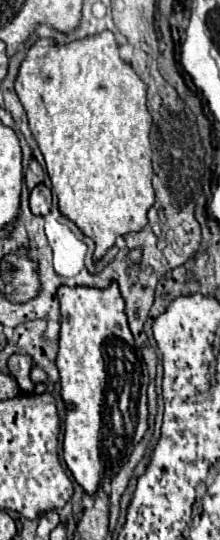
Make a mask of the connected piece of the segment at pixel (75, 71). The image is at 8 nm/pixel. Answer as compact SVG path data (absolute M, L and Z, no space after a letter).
M104 30L100 34L94 34L94 36L88 36L88 38L82 38L82 40L74 40L74 42L68 42L64 46L58 46L56 40L52 38L38 38L32 48L28 50L20 70L18 70L18 76L16 76L16 94L20 98L20 102L24 104L26 112L28 112L28 122L30 122L30 130L40 146L40 152L46 160L46 170L48 170L48 176L52 180L52 190L56 192L58 196L58 204L60 204L60 212L72 220L84 236L92 238L96 242L96 252L94 252L94 260L100 260L106 250L114 244L114 240L118 236L124 236L128 232L134 232L134 230L140 230L142 226L146 226L148 218L146 218L146 212L148 208L154 204L154 190L152 190L152 146L150 146L150 126L152 126L152 116L146 108L146 84L140 80L140 76L134 72L134 68L130 64L126 64L120 56L118 56L118 42L114 38L114 34L110 30Z

